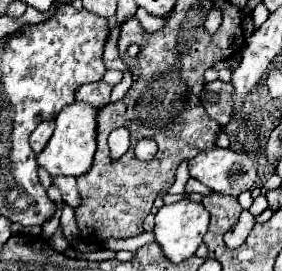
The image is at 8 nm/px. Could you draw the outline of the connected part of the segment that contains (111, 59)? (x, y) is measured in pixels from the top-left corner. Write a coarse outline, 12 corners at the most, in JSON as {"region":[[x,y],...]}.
{"region":[[121,25],[109,31],[103,61],[109,69],[127,71],[117,51]]}

